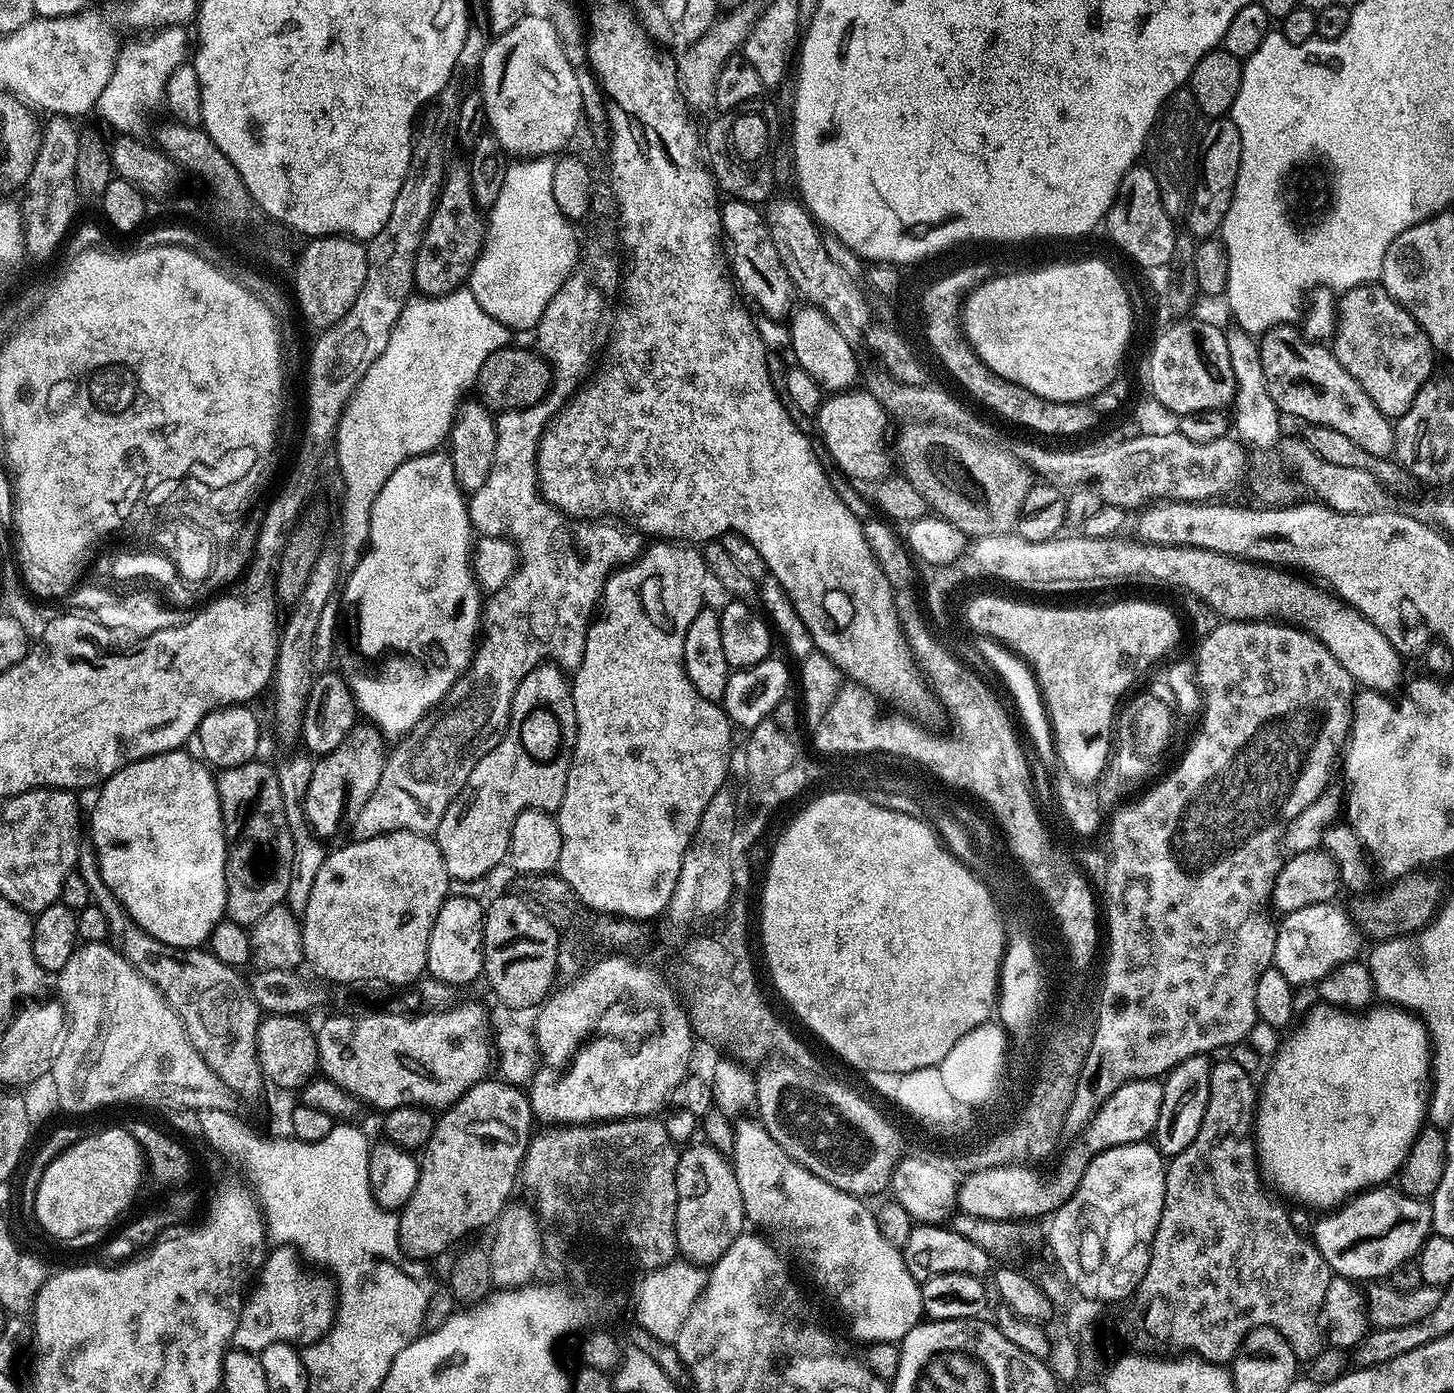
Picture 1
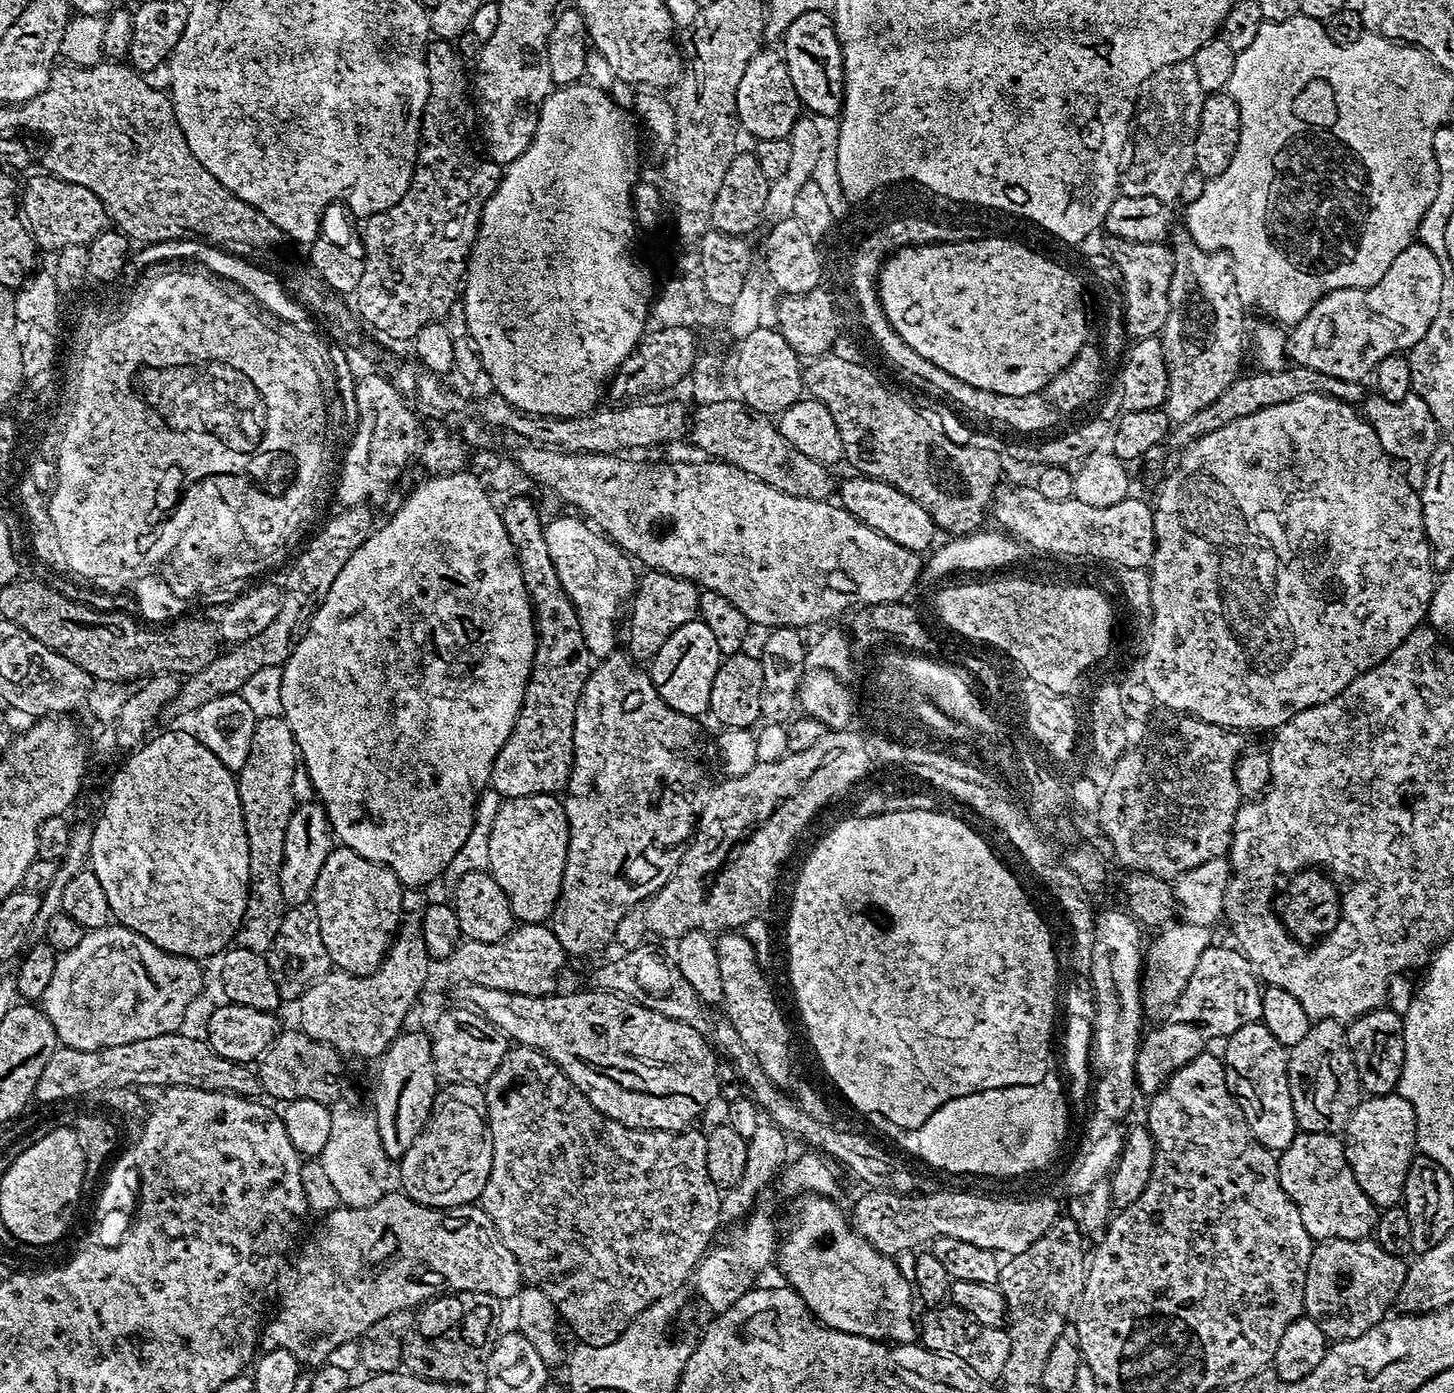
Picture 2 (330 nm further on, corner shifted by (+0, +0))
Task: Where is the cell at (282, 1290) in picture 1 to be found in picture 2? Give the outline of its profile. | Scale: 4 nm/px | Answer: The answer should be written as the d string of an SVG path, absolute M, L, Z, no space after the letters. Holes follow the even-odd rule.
M389 1190L384 1193L382 1198L378 1198L378 1202L374 1202L368 1208L341 1206L334 1209L333 1212L327 1213L321 1220L324 1221L313 1230L312 1237L308 1241L305 1239L299 1245L295 1255L291 1257L291 1260L293 1259L292 1265L285 1270L284 1277L281 1280L279 1277L275 1281L274 1289L276 1288L277 1294L280 1295L280 1305L277 1306L276 1313L272 1316L272 1321L270 1321L270 1316L267 1323L263 1325L258 1341L259 1347L264 1350L270 1348L287 1350L289 1354L294 1354L294 1358L302 1366L319 1366L325 1363L329 1358L335 1357L332 1355L343 1344L348 1344L351 1340L352 1343L359 1341L360 1336L366 1330L370 1330L370 1326L374 1326L374 1322L378 1322L378 1318L386 1318L386 1314L415 1309L417 1306L431 1301L437 1295L438 1290L447 1290L448 1292L481 1292L482 1294L495 1296L497 1301L504 1302L504 1300L508 1299L508 1301L511 1301L522 1287L520 1267L514 1258L514 1254L510 1254L510 1250L506 1250L506 1242L502 1242L502 1238L498 1234L494 1222L490 1222L490 1218L484 1213L483 1208L476 1204L466 1204L463 1208L454 1208L451 1210L431 1208L429 1204L414 1202L409 1196L405 1196L403 1191Z

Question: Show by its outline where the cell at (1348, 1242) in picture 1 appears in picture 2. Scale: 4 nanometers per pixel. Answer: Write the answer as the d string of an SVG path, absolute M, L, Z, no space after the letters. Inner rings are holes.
M1297 1131L1287 1149L1278 1156L1282 1190L1298 1206L1302 1214L1302 1226L1313 1241L1362 1240L1376 1231L1376 1205L1362 1194L1362 1186L1354 1178L1346 1162L1344 1142L1339 1135L1330 1132Z

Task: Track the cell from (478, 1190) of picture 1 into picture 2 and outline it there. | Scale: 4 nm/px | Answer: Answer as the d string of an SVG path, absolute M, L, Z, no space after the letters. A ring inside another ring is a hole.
M444 1084L437 1091L436 1101L432 1104L432 1113L428 1115L428 1121L422 1126L422 1130L418 1134L418 1138L414 1138L414 1146L410 1146L410 1150L406 1150L406 1154L399 1157L400 1164L400 1184L405 1196L409 1196L414 1202L419 1204L429 1204L431 1208L443 1208L451 1210L454 1208L463 1208L466 1204L476 1204L479 1201L482 1190L486 1186L486 1178L490 1178L490 1166L492 1165L492 1135L488 1129L488 1111L486 1110L486 1102L484 1101L484 1089L478 1084Z

